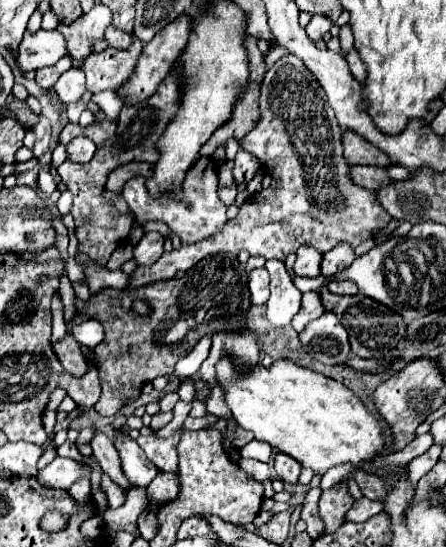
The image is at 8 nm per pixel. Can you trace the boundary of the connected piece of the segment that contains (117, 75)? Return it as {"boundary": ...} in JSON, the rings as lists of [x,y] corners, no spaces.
{"boundary":[[[136,39],[130,49],[104,49],[100,53],[92,53],[82,61],[82,71],[90,81],[90,93],[100,93],[104,89],[120,89],[126,85],[134,71],[138,57],[142,53],[142,43]]]}

